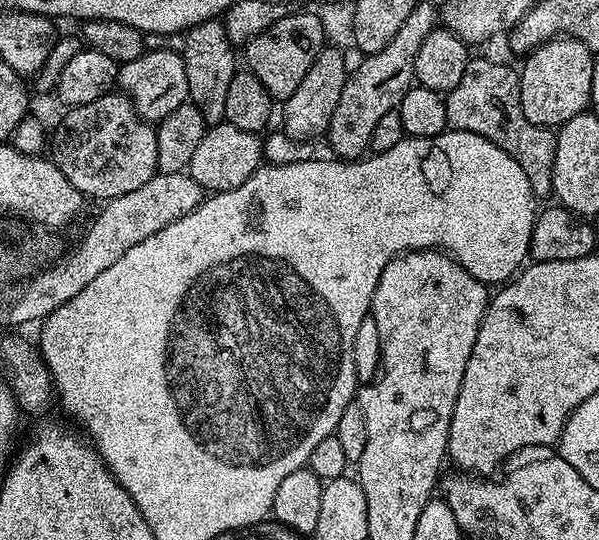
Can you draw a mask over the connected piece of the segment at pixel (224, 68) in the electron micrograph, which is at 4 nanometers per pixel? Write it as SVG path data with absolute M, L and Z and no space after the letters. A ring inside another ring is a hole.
M207 20L191 27L184 34L181 52L185 61L185 73L189 84L189 99L203 115L203 122L214 125L224 122L225 96L229 94L229 84L235 76L234 46L228 41L227 31L220 20Z

